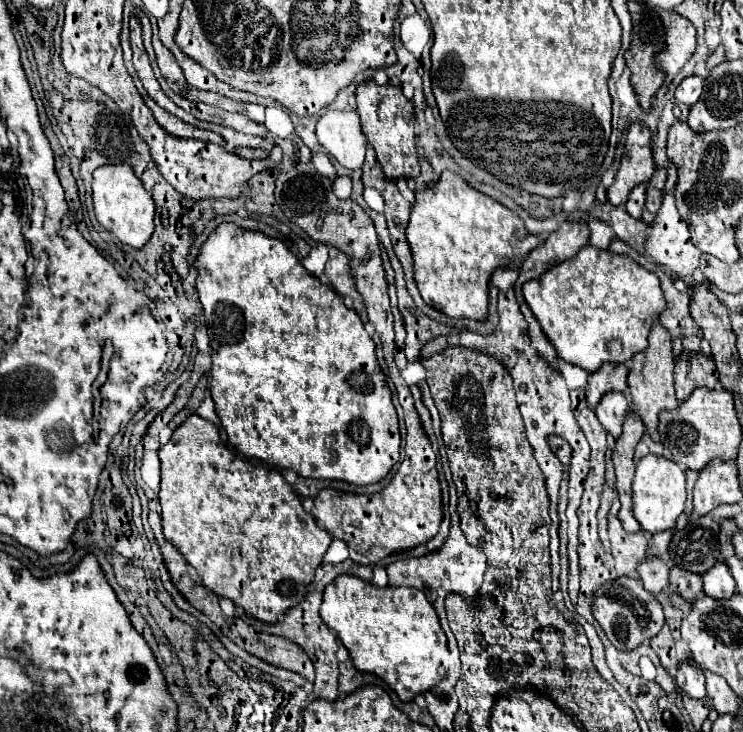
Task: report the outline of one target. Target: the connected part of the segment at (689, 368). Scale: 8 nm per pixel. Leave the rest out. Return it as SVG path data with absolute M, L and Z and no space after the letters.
M683 350L679 354L679 358L675 360L677 400L685 402L697 386L705 386L709 390L719 388L719 376L717 376L717 370L715 370L713 356L703 354L703 352L687 354Z

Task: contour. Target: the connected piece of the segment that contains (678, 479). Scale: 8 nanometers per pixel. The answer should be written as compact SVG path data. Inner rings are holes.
M655 454L641 458L635 466L631 488L633 488L633 516L641 524L641 528L649 534L671 530L675 526L677 516L685 510L685 472L673 460Z

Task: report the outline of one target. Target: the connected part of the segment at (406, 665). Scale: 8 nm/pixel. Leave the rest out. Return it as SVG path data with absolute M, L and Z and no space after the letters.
M337 576L323 594L321 604L321 618L323 622L337 632L339 640L345 644L345 648L351 654L351 660L357 670L371 672L385 680L391 690L401 698L401 702L411 702L417 694L427 692L431 686L439 684L449 668L449 650L447 650L447 638L439 624L437 612L433 604L425 598L421 590L415 588L377 588L371 582L365 582L357 576Z

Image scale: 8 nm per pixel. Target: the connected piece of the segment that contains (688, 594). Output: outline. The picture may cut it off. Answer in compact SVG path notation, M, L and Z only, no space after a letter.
M671 568L671 574L669 574L669 586L673 590L673 594L679 594L685 602L693 602L701 592L701 576L697 574L689 574L681 568Z

